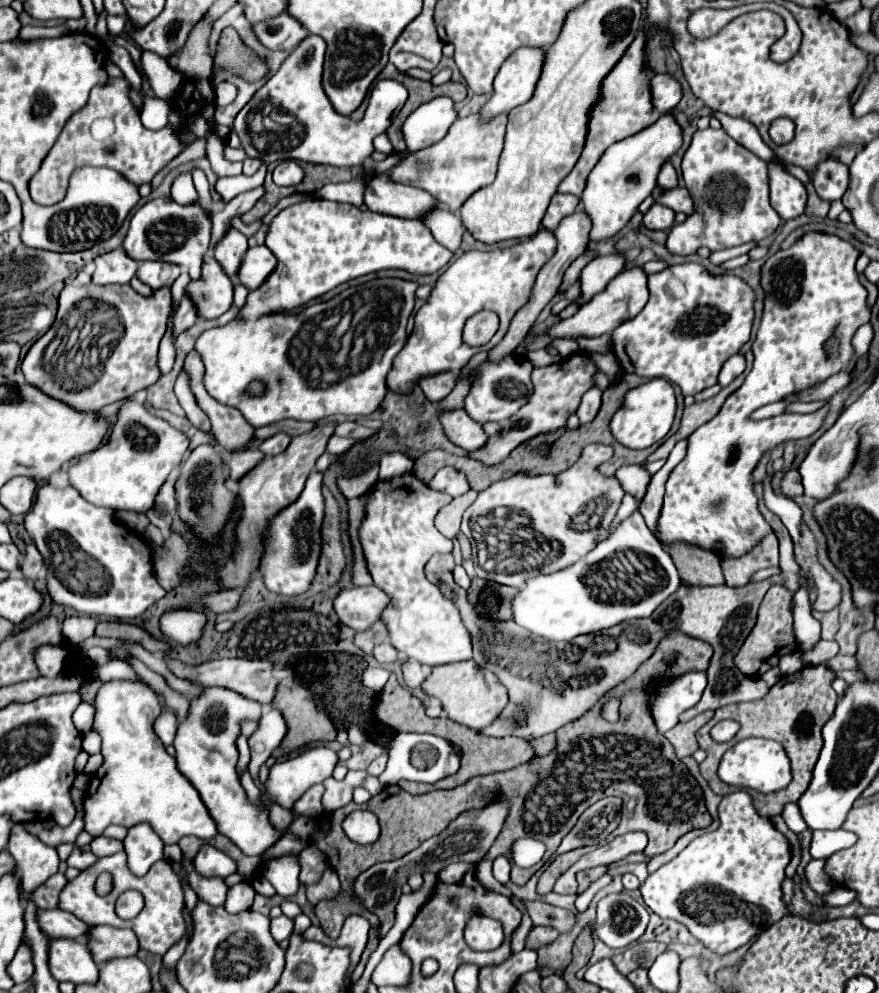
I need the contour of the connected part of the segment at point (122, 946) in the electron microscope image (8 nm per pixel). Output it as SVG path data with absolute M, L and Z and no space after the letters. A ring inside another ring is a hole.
M91 926L91 936L87 936L87 944L97 964L105 964L107 960L115 958L137 956L139 950L139 940L135 932L111 926Z

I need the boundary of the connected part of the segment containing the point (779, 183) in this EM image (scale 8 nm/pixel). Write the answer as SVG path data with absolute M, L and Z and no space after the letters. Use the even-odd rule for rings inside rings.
M769 164L771 168L771 206L783 220L797 218L805 212L807 190L793 178L781 164Z

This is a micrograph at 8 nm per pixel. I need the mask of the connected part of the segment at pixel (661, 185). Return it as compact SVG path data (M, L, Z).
M667 162L667 164L663 164L663 168L661 168L661 172L659 172L657 190L659 190L659 192L665 192L665 190L671 190L671 188L677 188L677 172L675 172L675 168Z

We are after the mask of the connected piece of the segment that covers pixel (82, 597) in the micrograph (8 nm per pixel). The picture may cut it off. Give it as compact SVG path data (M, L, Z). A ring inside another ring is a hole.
M45 484L37 492L37 500L25 516L25 528L29 530L37 550L41 552L47 568L47 590L55 602L61 606L69 606L81 614L101 616L109 620L127 620L139 618L151 604L165 596L165 590L153 576L151 564L151 546L147 540L139 540L135 532L127 532L123 524L117 524L111 518L113 510L99 508L81 498L81 494L73 488L53 488Z

